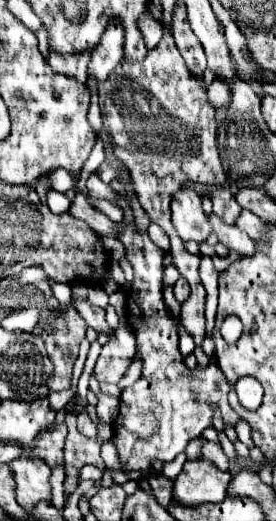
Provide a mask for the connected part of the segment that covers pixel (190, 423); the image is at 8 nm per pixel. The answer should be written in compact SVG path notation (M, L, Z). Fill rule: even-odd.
M134 224L128 226L120 226L118 230L118 240L124 244L126 250L126 260L132 264L134 268L134 280L128 292L128 302L126 302L126 310L128 310L128 320L132 326L132 332L136 336L136 348L138 354L142 358L142 376L138 382L134 382L132 386L124 388L122 396L120 396L120 408L118 408L118 416L112 422L112 442L116 446L118 458L120 458L120 466L124 472L130 470L148 470L150 462L156 458L160 462L172 462L180 452L184 452L184 448L188 446L190 440L198 438L202 434L204 428L208 428L212 424L212 404L216 404L224 416L226 424L236 424L240 420L240 416L230 408L228 404L228 392L230 392L230 382L226 382L224 372L218 370L218 366L208 366L208 368L196 368L194 372L190 372L180 356L178 350L178 334L180 332L180 322L178 318L172 316L172 312L168 310L164 298L162 298L162 280L164 280L164 250L160 246L156 246L150 238L148 232L140 232ZM194 392L198 392L200 402L194 402Z

